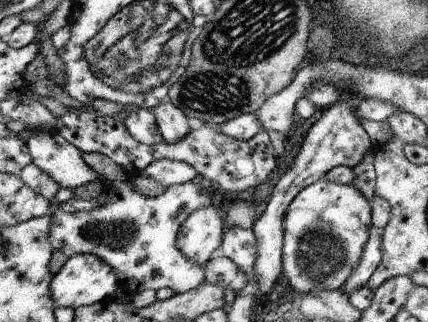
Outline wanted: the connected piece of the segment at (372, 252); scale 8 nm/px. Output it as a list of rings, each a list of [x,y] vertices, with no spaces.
[[[378,229],[372,230],[372,238],[368,241],[363,253],[363,261],[360,262],[355,273],[347,279],[347,283],[343,284],[341,287],[344,294],[349,296],[355,290],[367,286],[367,282],[378,268],[379,263],[381,263],[381,244],[381,231]]]

